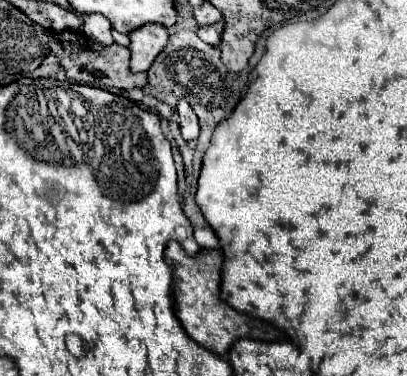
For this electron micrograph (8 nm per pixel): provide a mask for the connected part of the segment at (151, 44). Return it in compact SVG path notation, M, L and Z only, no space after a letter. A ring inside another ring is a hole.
M146 24L138 30L134 30L132 34L128 34L130 38L130 68L132 72L146 72L154 58L162 52L162 48L168 42L168 30L164 26L158 24Z

